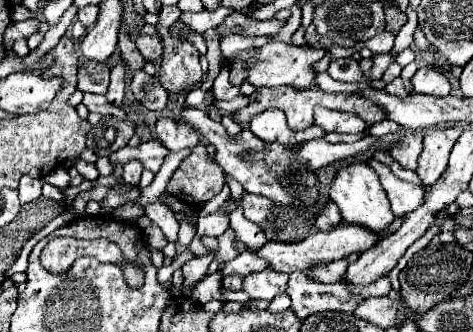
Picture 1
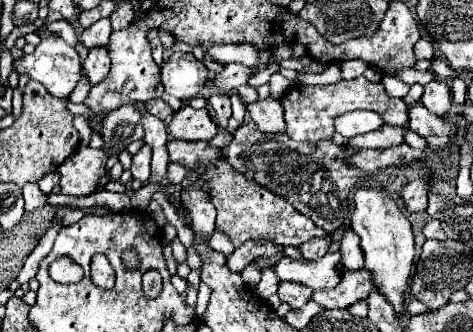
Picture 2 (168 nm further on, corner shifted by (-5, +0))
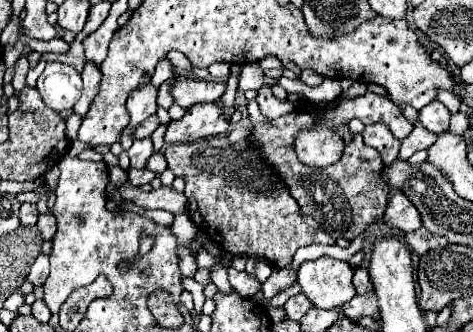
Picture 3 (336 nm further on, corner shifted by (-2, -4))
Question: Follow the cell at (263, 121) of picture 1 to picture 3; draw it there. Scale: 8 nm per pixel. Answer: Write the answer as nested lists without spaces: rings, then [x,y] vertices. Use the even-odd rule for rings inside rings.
[[[262,86],[262,88],[258,90],[256,102],[260,104],[260,110],[262,110],[262,114],[264,114],[268,120],[276,120],[276,118],[288,114],[288,112],[294,108],[292,102],[288,102],[288,100],[278,100],[278,98],[272,94],[272,88],[270,88],[270,86]]]

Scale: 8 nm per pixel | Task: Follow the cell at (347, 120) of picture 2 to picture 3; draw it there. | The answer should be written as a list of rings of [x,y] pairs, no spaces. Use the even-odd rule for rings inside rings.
[[[384,124],[366,126],[362,136],[364,136],[364,144],[366,146],[372,146],[372,148],[376,148],[380,152],[380,156],[382,156],[386,166],[398,158],[400,140],[394,138],[394,134]]]

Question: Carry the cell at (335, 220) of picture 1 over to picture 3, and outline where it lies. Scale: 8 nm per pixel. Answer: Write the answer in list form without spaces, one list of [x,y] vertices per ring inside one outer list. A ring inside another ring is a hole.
[[[364,266],[354,270],[354,286],[356,286],[356,294],[366,294],[366,292],[374,290],[370,276],[368,276],[368,270]]]

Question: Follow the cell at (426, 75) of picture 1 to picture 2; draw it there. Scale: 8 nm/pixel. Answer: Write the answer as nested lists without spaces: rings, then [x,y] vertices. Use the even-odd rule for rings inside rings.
[[[431,80],[425,84],[425,92],[421,96],[421,102],[437,116],[443,116],[451,108],[451,92],[449,86],[441,80]]]

